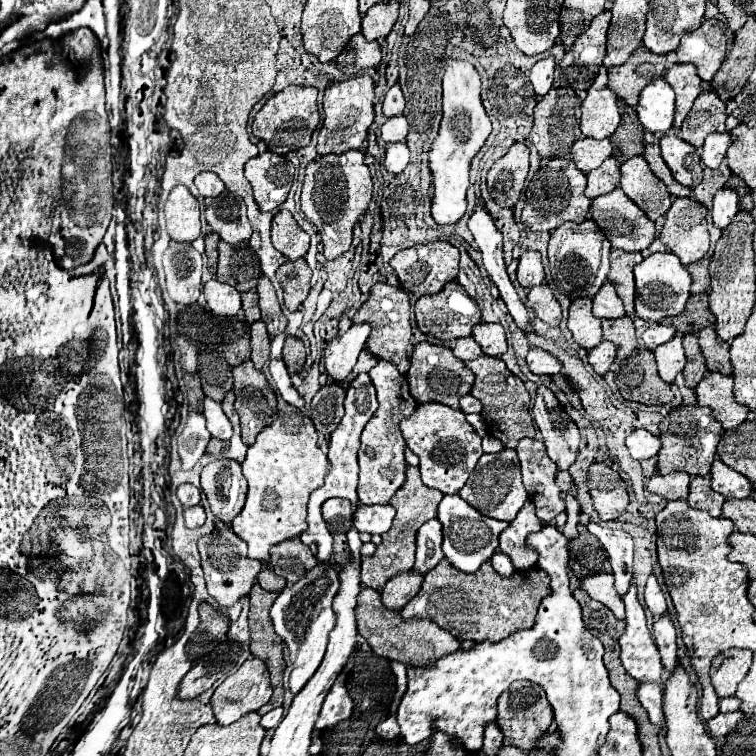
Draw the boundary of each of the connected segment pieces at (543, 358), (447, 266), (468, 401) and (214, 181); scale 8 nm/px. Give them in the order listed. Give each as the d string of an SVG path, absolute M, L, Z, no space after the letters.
M531 349L525 361L527 361L529 371L535 375L557 375L563 369L561 361L543 349Z
M447 241L423 243L423 245L409 247L405 251L399 251L389 261L389 265L395 269L401 287L407 293L413 293L413 295L421 297L421 295L439 293L445 283L449 283L449 281L453 281L457 277L457 273L459 273L459 251L457 251L457 247L453 247Z
M473 395L461 397L459 399L459 405L461 405L461 411L463 413L481 413L481 403Z
M211 171L199 173L199 175L195 177L195 185L197 185L197 189L199 189L199 193L201 193L203 197L217 197L217 195L225 189L223 181L221 181L215 173L211 173Z

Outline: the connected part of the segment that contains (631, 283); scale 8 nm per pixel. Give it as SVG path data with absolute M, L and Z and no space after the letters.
M621 249L611 251L611 271L607 275L607 281L615 287L619 299L625 305L627 317L635 317L633 299L635 299L635 279L633 279L633 267L643 261L641 253L629 253Z

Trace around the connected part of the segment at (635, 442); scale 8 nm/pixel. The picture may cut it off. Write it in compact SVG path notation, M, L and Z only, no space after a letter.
M635 429L629 437L627 437L627 449L629 449L629 455L637 461L643 461L643 459L651 459L659 453L661 449L661 441L657 435L649 433L647 429Z

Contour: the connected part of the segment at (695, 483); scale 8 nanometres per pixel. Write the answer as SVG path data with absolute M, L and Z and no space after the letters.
M707 475L707 477L695 477L695 479L691 481L687 503L689 503L693 509L707 511L711 517L721 517L723 501L725 501L725 499L709 487L709 475Z

